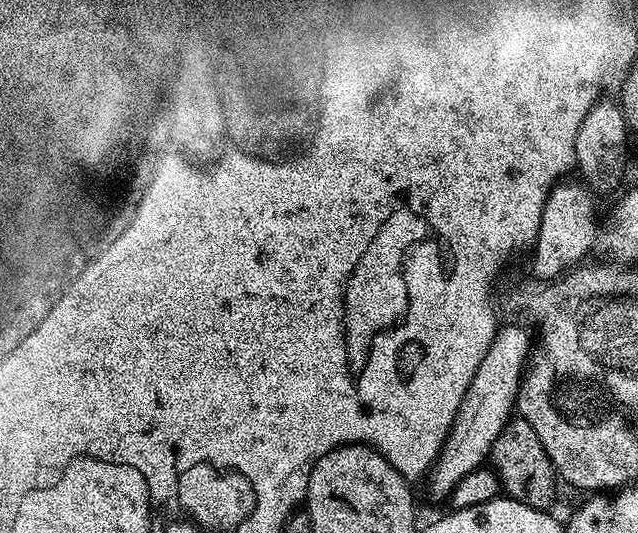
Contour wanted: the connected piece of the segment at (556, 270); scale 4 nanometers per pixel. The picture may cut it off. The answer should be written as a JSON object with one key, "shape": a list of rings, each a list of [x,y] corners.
{"shape":[[[569,181],[558,182],[552,193],[547,197],[547,205],[543,207],[541,214],[541,224],[537,234],[537,242],[532,244],[533,267],[538,271],[541,277],[560,277],[566,271],[580,264],[586,258],[585,255],[590,250],[594,250],[597,241],[597,232],[599,230],[599,219],[596,219],[597,207],[593,204],[590,188],[584,182],[565,183]]]}

